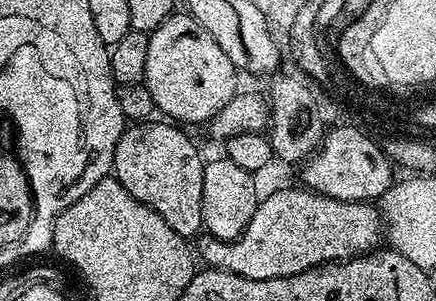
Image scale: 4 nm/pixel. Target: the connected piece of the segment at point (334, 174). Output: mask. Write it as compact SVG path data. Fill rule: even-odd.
M337 127L334 131L332 128L322 139L320 147L309 156L301 169L302 180L300 179L300 182L308 190L316 191L318 195L326 195L332 199L347 201L348 203L380 200L381 195L387 193L387 189L391 189L395 185L395 178L393 179L394 163L384 155L383 149L380 148L378 140L374 136L364 135L357 127Z

